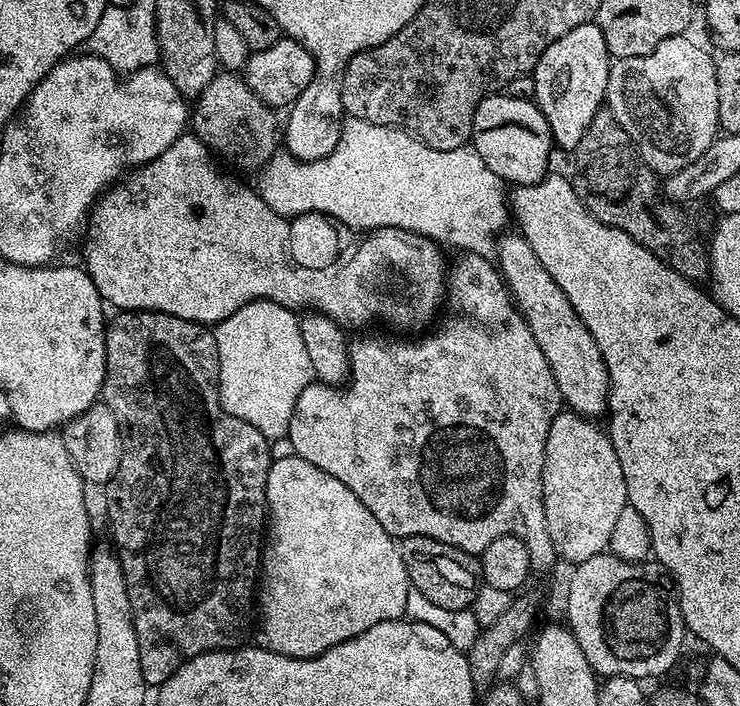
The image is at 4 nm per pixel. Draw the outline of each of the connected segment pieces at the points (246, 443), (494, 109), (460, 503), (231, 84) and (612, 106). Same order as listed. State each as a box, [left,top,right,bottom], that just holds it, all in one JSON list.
[[102,310,274,686],[470,94,554,185],[286,252,562,573],[190,72,280,170],[607,35,718,174]]

